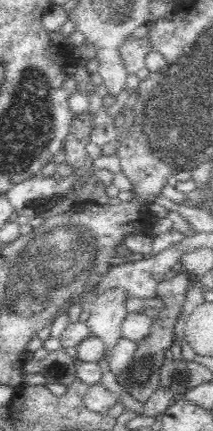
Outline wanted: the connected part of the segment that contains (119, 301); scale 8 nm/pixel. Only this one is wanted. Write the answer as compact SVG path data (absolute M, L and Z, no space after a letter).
M112 288L99 296L90 307L87 327L90 335L99 337L104 342L106 351L113 351L121 338L122 325L128 315L126 305L129 298L126 290Z

